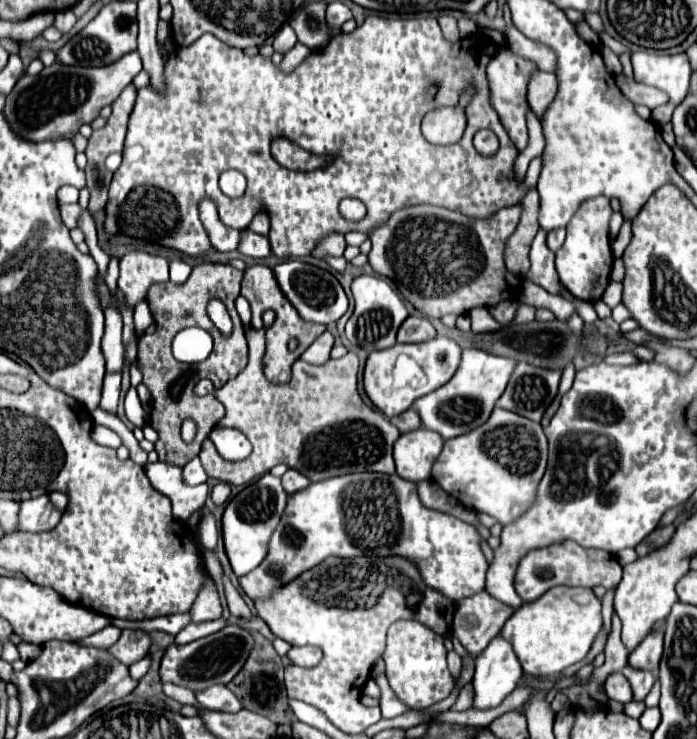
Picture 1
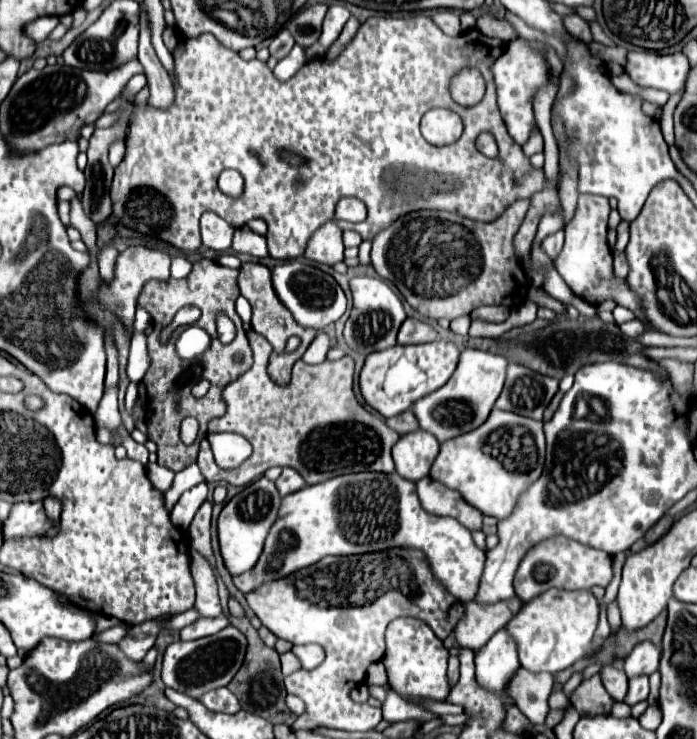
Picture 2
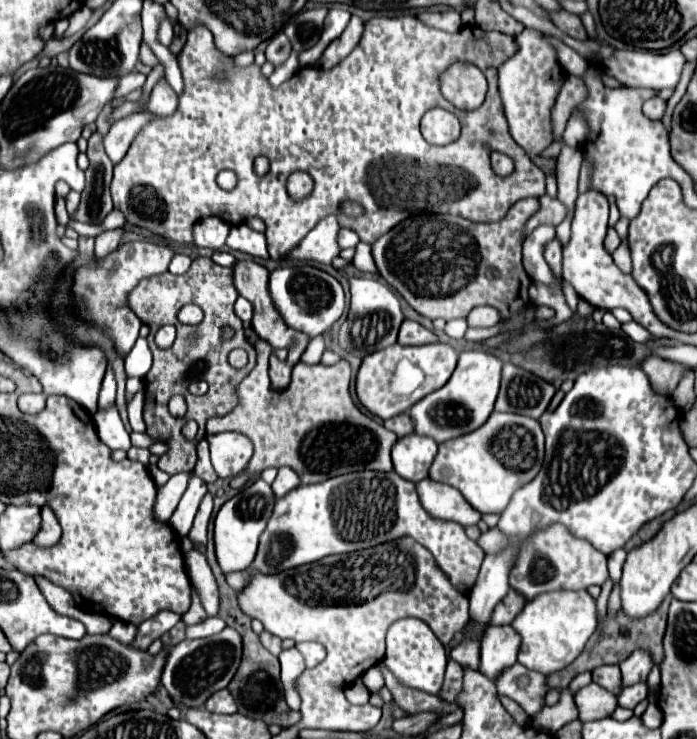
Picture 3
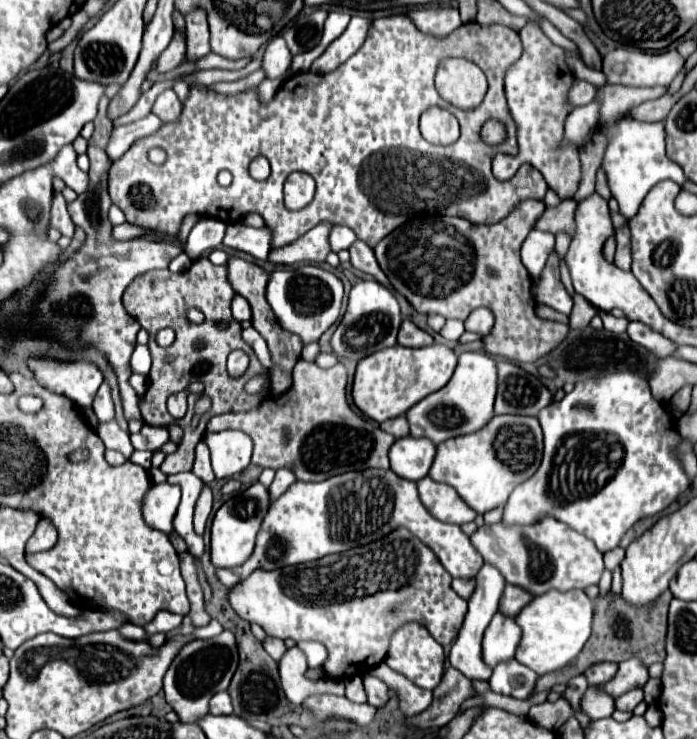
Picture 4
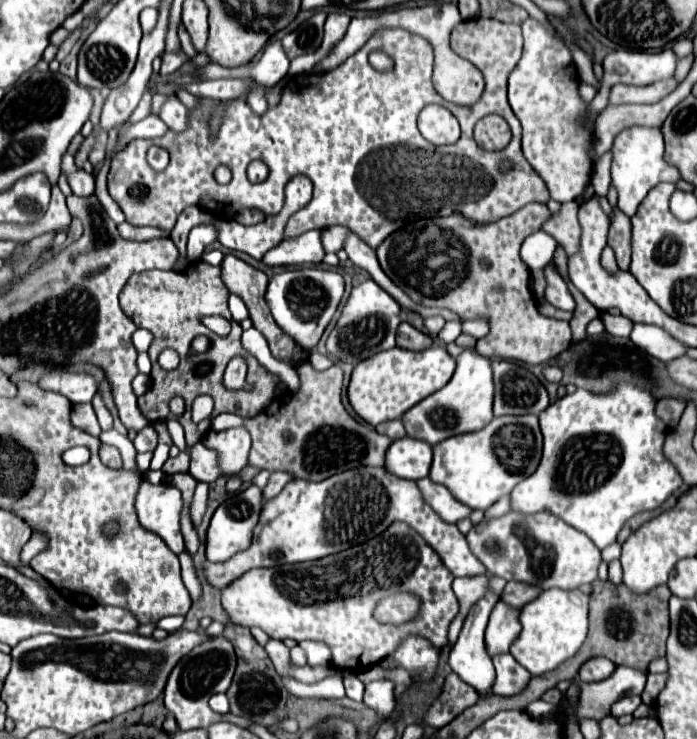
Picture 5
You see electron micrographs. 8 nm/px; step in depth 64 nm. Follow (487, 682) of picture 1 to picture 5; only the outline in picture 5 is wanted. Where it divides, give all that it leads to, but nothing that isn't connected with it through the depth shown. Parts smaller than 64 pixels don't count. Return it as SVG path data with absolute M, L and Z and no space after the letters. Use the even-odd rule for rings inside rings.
M498 600L486 628L486 646L490 656L510 650L512 640L520 634L518 616L520 616L518 608L510 608L506 602Z

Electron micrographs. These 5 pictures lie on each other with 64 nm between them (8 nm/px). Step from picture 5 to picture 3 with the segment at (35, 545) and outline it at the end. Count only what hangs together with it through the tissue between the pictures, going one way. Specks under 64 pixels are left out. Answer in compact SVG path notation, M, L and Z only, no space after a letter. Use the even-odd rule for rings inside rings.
M42 508L42 526L34 536L36 546L54 546L60 540L60 524L50 508Z

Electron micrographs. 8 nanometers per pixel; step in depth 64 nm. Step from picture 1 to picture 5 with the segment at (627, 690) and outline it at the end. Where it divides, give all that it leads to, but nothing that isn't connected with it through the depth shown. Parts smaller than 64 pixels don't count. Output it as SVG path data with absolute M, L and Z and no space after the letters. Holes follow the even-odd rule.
M594 658L594 660L586 660L586 664L582 664L582 668L578 670L578 678L582 682L598 682L608 678L614 672L614 664L606 658Z

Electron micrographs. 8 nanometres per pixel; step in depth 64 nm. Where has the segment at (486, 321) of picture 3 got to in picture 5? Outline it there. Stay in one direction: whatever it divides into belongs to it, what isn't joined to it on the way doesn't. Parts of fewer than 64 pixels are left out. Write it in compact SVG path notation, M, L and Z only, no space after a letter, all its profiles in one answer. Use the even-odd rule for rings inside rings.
M468 320L468 322L462 324L462 332L474 336L476 340L480 340L480 338L484 338L488 334L488 324L484 320L472 320L472 322Z

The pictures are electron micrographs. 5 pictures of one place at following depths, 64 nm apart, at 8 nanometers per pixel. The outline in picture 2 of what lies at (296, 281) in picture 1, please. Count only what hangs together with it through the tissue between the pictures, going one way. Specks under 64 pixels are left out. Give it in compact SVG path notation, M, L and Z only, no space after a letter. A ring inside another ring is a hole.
M292 260L286 264L280 264L272 270L272 286L278 296L278 300L290 310L294 320L304 328L324 330L328 324L336 322L346 312L346 296L340 288L340 284L326 272Z

